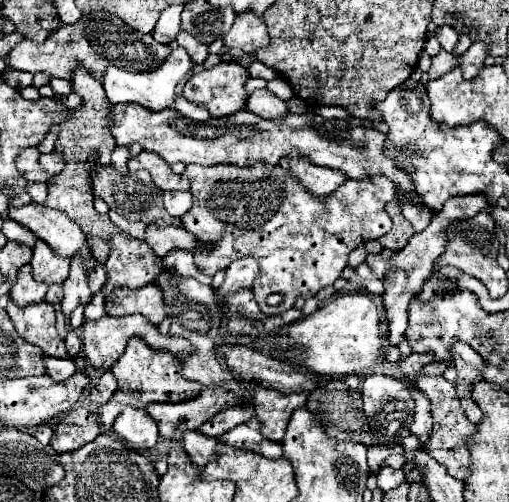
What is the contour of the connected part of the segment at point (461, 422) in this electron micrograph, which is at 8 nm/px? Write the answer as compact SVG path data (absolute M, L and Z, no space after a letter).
M417 377L417 387L419 391L431 401L431 417L433 417L433 429L427 441L427 453L437 461L437 463L447 468L447 472L455 479L465 482L471 475L469 469L470 453L467 449L465 439L475 433L475 425L467 419L459 397L455 393L455 385L449 383L445 377Z

